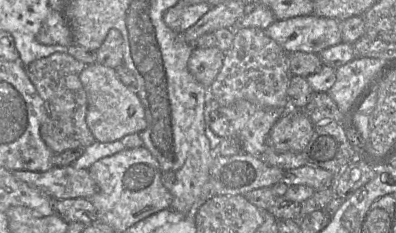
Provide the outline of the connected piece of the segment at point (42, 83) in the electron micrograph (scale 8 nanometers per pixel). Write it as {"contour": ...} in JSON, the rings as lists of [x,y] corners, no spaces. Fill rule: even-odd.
{"contour":[[[54,53],[25,66],[26,73],[44,103],[44,120],[40,135],[54,154],[85,149],[95,142],[86,122],[88,98],[80,74],[86,64],[68,53]]]}

